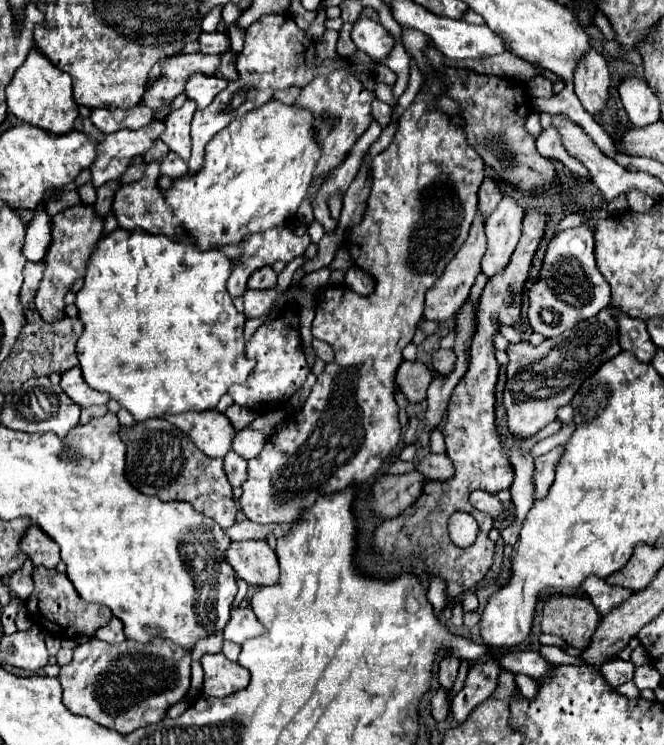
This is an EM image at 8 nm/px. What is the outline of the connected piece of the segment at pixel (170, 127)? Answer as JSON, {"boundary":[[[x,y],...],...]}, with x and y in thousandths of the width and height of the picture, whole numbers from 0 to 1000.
{"boundary":[[[280,134],[274,145],[256,150],[253,158],[247,161],[250,177],[241,183],[241,188],[274,215],[286,212],[286,164],[292,148],[295,148],[295,137]]]}

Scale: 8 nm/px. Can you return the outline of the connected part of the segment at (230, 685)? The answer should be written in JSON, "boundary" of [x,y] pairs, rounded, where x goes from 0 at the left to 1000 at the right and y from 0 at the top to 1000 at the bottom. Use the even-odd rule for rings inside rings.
{"boundary":[[[307,878],[307,932],[310,934],[346,934],[373,921],[377,905],[358,889],[343,886],[337,878]]]}

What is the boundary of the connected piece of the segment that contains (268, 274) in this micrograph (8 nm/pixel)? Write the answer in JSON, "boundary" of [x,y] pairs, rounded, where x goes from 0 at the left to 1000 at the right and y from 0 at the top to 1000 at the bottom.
{"boundary":[[[407,357],[386,362],[386,368],[380,368],[373,376],[373,387],[380,389],[404,389],[413,384],[416,384],[416,365]]]}

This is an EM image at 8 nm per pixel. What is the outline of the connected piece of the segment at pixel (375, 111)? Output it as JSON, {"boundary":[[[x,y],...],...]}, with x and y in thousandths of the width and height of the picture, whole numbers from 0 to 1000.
{"boundary":[[[563,134],[560,140],[560,156],[563,161],[572,164],[572,169],[581,169],[587,164],[587,156],[590,156],[590,145],[572,134]]]}

